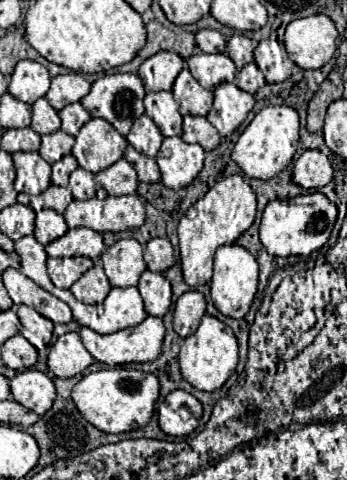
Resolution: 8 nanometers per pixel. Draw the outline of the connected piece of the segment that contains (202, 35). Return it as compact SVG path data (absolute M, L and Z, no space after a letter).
M200 29L194 37L196 37L196 45L204 53L224 53L226 49L224 37L214 29Z

